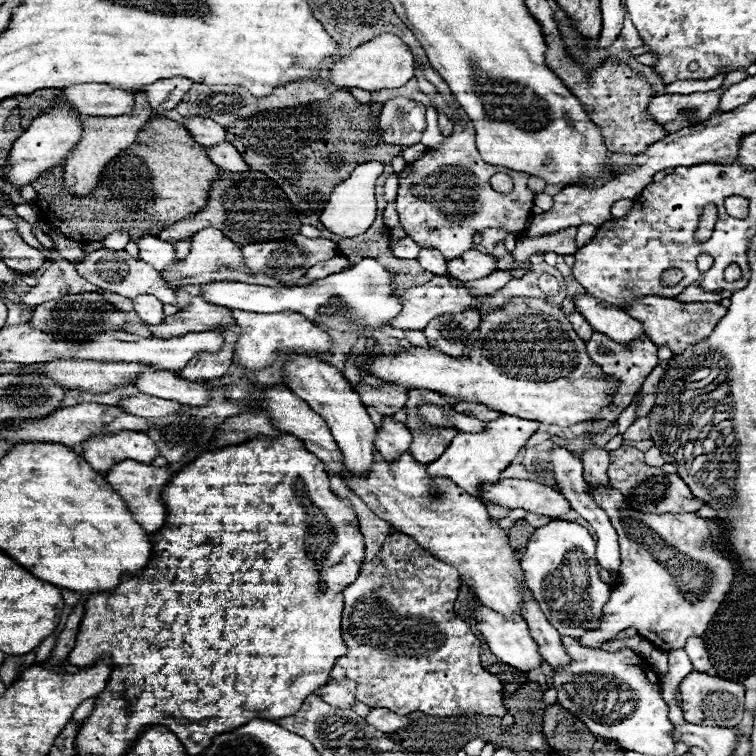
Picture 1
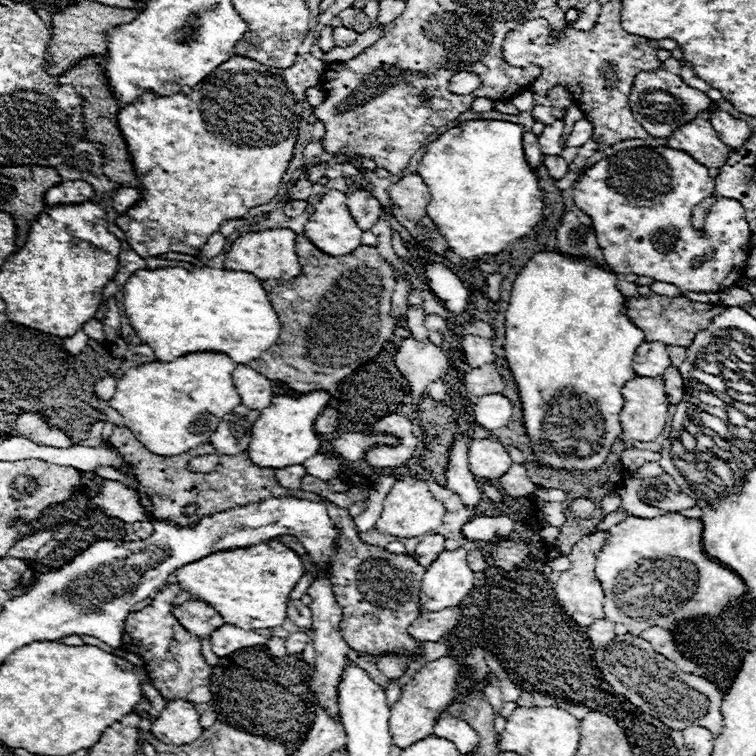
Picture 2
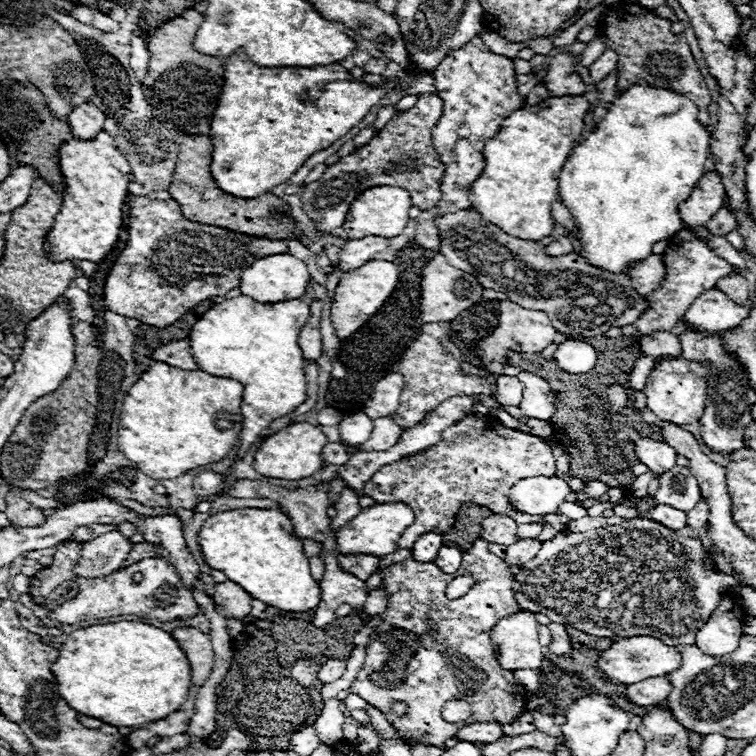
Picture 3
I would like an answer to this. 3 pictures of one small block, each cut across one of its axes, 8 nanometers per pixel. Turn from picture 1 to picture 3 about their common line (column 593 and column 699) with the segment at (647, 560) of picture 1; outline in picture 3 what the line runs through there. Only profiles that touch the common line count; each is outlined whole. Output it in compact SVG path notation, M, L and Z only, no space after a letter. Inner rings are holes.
M674 466L660 478L660 490L656 492L656 504L670 504L678 510L692 510L700 500L700 486L688 466ZM726 596L710 620L696 632L696 646L710 656L726 656L738 648L746 614L738 596Z

